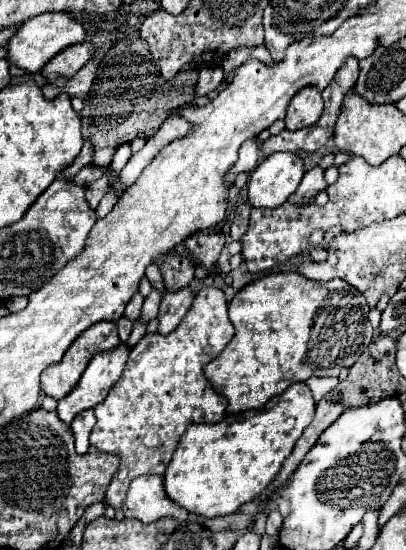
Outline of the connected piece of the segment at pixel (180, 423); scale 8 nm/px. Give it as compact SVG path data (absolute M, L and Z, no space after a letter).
M205 286L195 294L195 300L189 312L171 334L167 336L161 336L157 332L145 334L129 352L121 378L109 390L109 396L101 404L95 406L97 424L91 432L91 446L109 454L117 454L121 458L119 470L115 472L107 488L105 500L109 506L119 508L133 478L143 476L143 474L163 474L171 460L171 452L175 452L175 444L179 442L179 438L191 424L197 424L197 422L215 424L225 416L227 400L219 392L213 390L213 386L203 374L203 368L223 352L223 348L229 344L233 336L235 336L235 330L227 316L227 300L225 300L223 290Z

